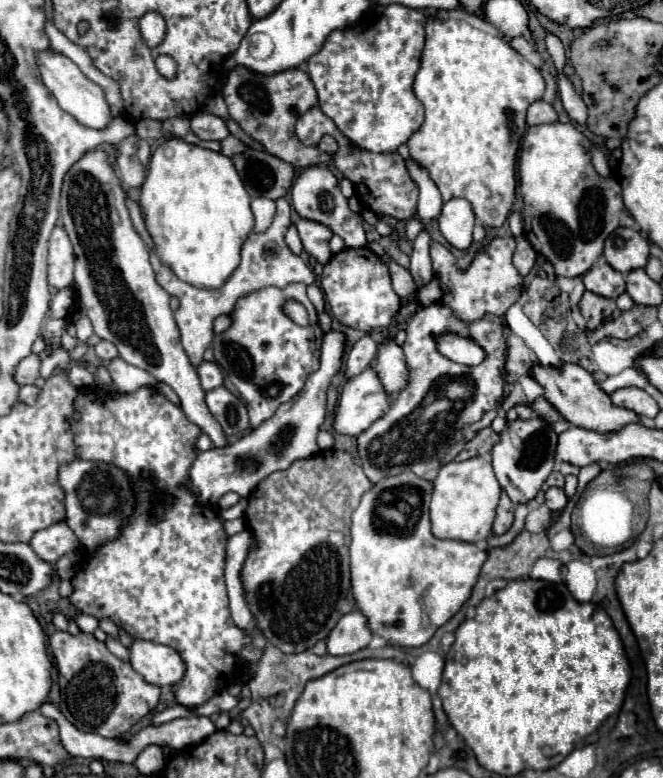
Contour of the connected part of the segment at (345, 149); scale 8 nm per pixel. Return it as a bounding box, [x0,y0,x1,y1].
[334,132,418,220]

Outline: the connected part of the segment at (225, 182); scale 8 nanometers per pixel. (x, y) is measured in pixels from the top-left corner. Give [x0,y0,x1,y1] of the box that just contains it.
[140,138,254,290]

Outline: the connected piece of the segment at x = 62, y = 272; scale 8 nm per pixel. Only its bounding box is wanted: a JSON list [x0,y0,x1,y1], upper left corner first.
[48,226,74,288]

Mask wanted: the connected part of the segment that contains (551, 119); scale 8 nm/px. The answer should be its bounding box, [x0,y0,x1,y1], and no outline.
[526,100,558,126]

